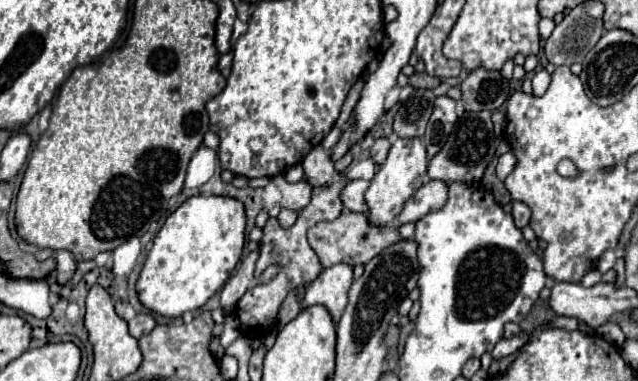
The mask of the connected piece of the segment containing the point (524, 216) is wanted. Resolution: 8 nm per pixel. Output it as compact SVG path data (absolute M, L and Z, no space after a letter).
M515 201L513 203L513 219L515 219L517 229L523 229L529 223L529 219L531 219L531 209L525 203Z

